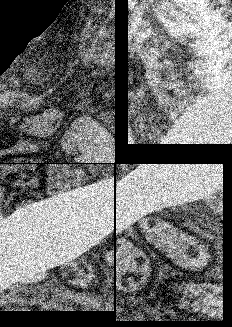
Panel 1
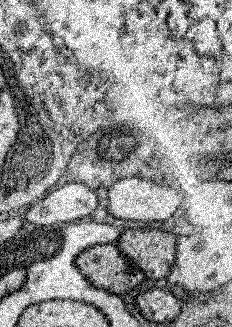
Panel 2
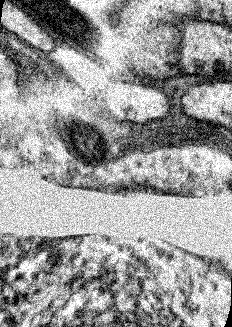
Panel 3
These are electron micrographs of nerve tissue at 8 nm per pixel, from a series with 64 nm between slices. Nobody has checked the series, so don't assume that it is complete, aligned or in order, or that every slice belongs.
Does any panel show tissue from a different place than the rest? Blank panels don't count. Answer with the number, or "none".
none

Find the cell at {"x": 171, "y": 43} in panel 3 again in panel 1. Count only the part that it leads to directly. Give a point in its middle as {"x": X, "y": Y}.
{"x": 64, "y": 177}

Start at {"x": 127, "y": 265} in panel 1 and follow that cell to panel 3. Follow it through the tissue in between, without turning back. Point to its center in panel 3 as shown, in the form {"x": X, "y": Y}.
{"x": 209, "y": 49}

